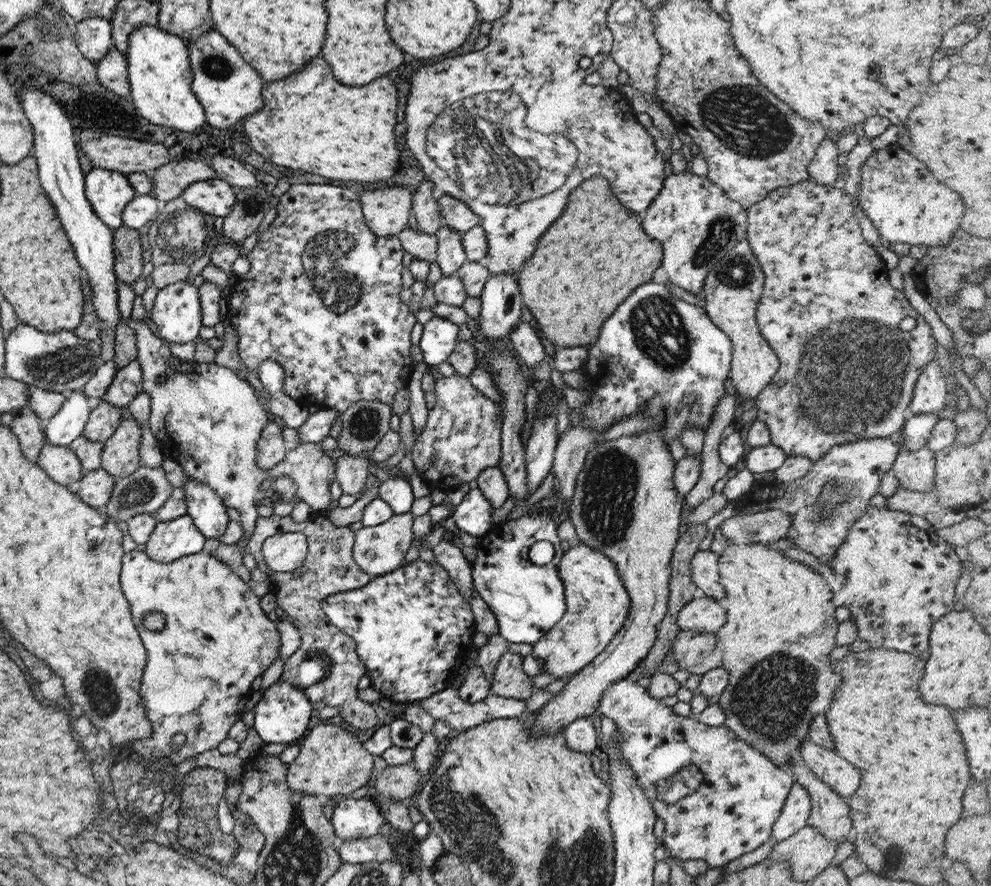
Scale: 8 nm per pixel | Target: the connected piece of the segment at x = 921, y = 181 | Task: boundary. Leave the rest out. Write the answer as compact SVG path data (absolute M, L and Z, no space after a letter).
M897 142L881 150L874 150L859 168L859 180L857 182L858 208L871 221L885 244L905 243L910 246L924 244L928 247L936 247L947 244L951 235L959 228L963 215L963 201L959 194L941 184L925 164L909 155Z

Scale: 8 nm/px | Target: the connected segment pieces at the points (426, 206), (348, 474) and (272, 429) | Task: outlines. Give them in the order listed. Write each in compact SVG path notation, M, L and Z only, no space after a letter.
M425 177L419 184L416 185L416 190L412 194L411 211L413 221L419 230L425 234L434 234L434 232L443 226L443 218L439 214L437 201L431 194L431 188L434 184Z
M349 453L339 456L334 464L335 480L338 482L343 494L357 496L364 491L371 480L367 472L370 460Z
M269 419L256 442L256 461L260 469L275 466L286 453L288 444L281 437L281 423Z

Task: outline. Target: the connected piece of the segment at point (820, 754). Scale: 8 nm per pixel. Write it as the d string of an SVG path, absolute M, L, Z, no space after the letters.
M807 738L800 742L797 756L841 798L853 794L859 786L859 770L839 758L835 750L825 750Z

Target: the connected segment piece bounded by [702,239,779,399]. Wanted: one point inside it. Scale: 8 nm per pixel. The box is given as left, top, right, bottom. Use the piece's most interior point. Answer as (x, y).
(733, 285)

